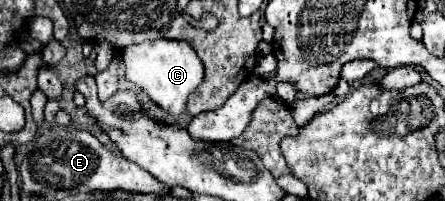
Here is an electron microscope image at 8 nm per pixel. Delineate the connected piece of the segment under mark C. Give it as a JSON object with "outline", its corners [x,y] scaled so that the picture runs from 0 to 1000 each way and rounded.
{"outline":[[[362,189],[299,219],[276,249],[276,318],[281,388],[321,438],[344,507],[353,507],[366,547],[375,547],[389,577],[402,577],[416,547],[420,478],[456,398],[456,308],[416,199]]]}

